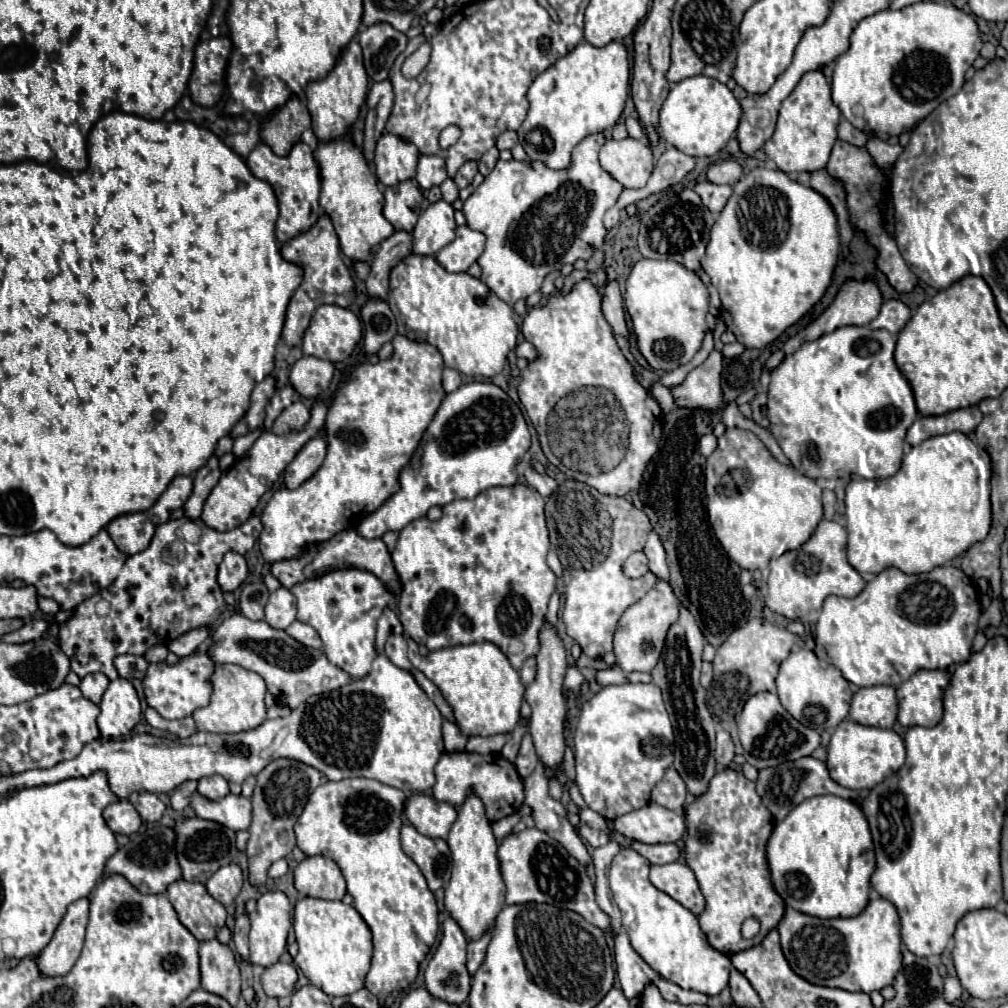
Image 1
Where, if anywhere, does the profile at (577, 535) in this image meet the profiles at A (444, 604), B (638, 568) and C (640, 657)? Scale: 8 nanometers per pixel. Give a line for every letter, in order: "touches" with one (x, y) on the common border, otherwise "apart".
A: touches (546, 522)
B: touches (624, 564)
C: touches (626, 609)

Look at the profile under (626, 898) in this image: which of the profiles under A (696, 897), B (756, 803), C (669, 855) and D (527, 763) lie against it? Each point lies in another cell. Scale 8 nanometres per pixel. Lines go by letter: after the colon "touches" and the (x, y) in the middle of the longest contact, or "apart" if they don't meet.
A: touches (668, 894)
B: touches (708, 940)
C: touches (640, 854)
D: apart

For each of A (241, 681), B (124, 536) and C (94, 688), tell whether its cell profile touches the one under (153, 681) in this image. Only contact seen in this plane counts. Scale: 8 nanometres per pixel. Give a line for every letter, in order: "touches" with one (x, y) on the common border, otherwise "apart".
A: touches (210, 692)
B: apart
C: apart

